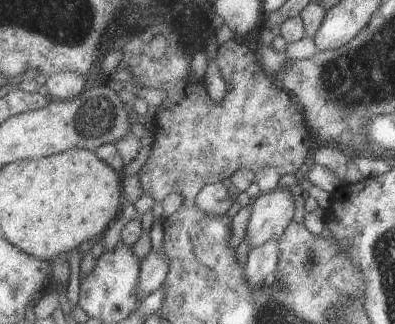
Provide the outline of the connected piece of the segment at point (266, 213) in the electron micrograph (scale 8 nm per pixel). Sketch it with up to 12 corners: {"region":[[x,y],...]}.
{"region":[[296,189],[252,200],[250,251],[280,240],[294,221]]}

